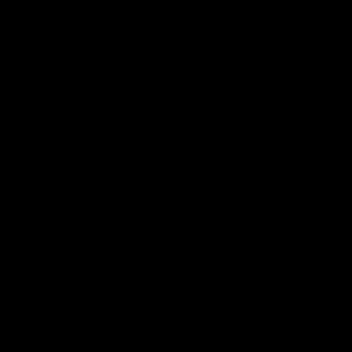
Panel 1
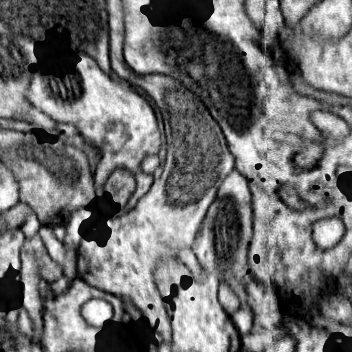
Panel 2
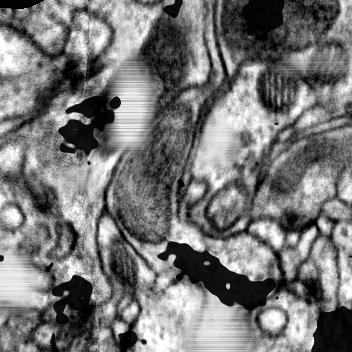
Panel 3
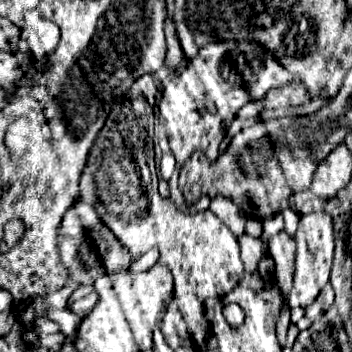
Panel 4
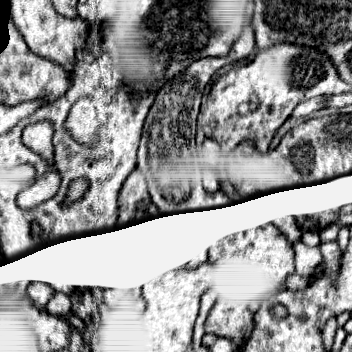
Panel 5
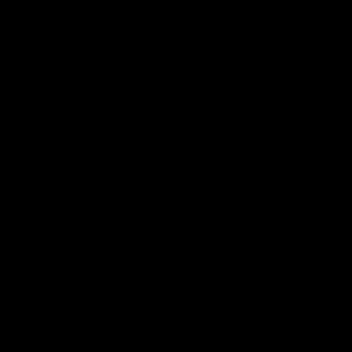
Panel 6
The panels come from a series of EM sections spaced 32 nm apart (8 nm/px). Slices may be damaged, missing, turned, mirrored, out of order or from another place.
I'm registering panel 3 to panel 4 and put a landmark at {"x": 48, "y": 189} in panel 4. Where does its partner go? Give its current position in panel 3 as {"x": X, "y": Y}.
{"x": 85, "y": 200}

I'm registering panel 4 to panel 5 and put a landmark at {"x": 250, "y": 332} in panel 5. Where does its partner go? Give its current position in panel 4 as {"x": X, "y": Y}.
{"x": 210, "y": 338}

